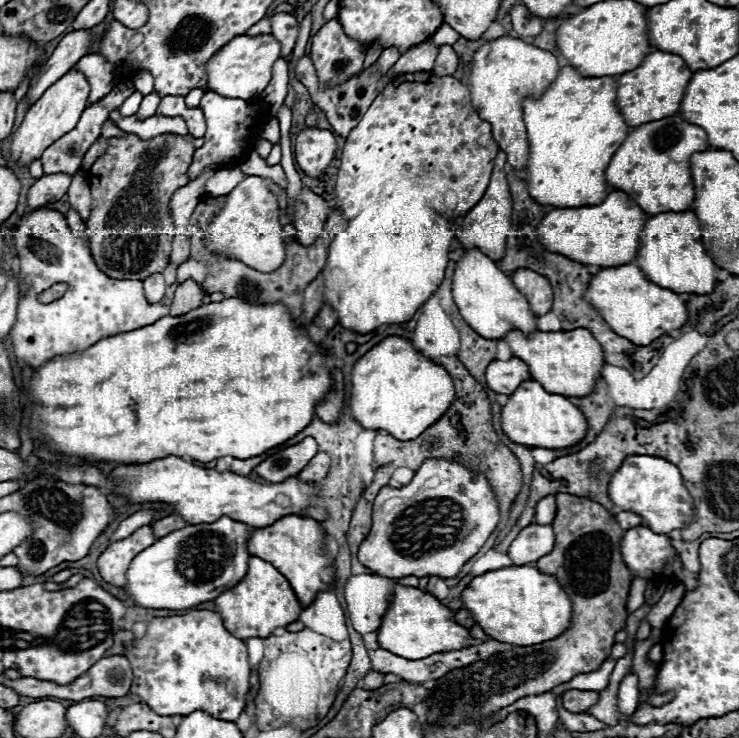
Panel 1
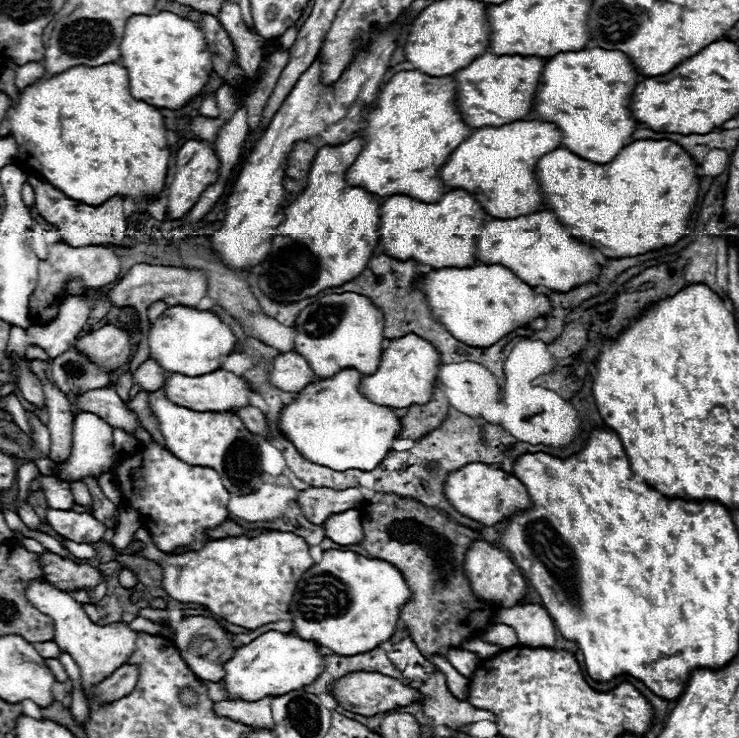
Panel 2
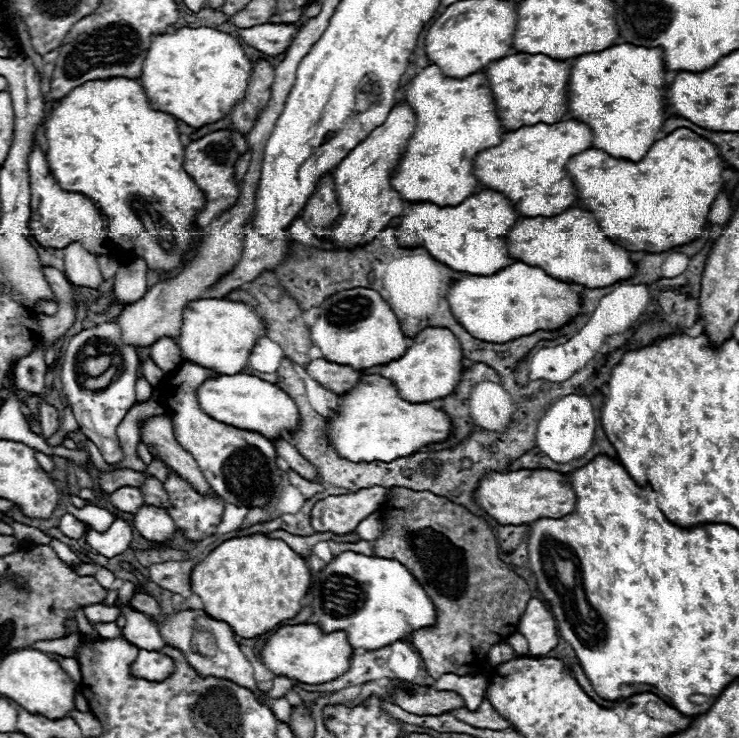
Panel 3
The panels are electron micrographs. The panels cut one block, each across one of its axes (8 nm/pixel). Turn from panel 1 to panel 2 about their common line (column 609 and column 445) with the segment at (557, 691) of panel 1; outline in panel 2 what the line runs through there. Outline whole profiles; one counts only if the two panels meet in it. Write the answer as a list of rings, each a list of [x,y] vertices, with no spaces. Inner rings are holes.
[[[430,658],[430,662],[434,662],[434,666],[446,676],[446,686],[448,686],[448,690],[450,690],[458,700],[466,700],[466,698],[468,698],[468,690],[470,690],[470,680],[468,680],[466,676],[462,676],[456,668],[452,668],[446,658]]]

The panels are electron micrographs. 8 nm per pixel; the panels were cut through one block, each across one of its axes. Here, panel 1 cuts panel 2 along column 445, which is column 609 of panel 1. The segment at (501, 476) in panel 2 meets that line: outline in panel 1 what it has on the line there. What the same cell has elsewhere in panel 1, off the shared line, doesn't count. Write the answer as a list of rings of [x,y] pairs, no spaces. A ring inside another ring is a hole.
[[[630,456],[614,472],[610,480],[608,494],[616,506],[622,510],[634,510],[644,518],[646,526],[656,534],[670,534],[672,530],[686,528],[694,520],[694,500],[688,494],[680,470],[658,456]]]

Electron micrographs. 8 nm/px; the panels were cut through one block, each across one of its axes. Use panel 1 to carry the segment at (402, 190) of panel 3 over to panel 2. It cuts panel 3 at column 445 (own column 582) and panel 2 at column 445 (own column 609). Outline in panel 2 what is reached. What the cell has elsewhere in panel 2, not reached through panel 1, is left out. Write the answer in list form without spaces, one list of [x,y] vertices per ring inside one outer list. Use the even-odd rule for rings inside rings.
[[[420,70],[394,74],[382,86],[378,106],[366,112],[368,126],[360,132],[366,146],[348,170],[348,182],[376,196],[404,194],[422,202],[438,202],[448,192],[438,176],[440,168],[474,132],[458,110],[456,90],[454,76],[428,76]]]

